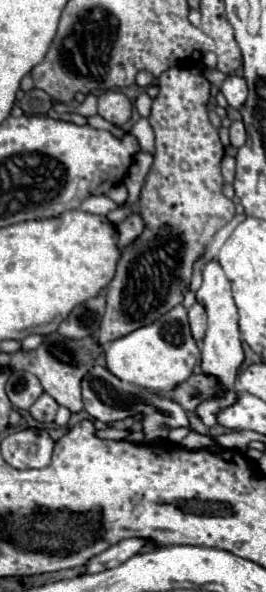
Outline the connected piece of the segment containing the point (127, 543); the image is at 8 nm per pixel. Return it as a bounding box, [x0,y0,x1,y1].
[88,538,148,572]

